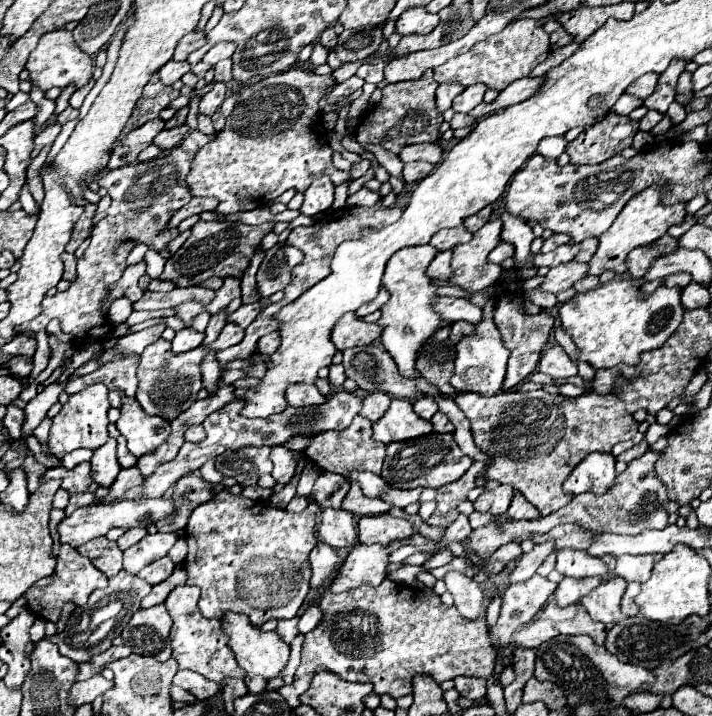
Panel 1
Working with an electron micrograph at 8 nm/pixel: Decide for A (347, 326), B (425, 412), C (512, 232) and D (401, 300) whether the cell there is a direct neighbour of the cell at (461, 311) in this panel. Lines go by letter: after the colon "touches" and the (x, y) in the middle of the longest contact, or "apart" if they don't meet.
A: apart
B: apart
C: apart
D: touches (435, 311)

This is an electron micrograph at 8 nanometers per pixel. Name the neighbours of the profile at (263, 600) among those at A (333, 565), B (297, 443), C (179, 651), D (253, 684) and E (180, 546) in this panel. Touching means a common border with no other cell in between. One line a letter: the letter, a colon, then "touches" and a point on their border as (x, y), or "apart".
A: touches (310, 564)
B: apart
C: touches (198, 600)
D: apart
E: touches (188, 548)

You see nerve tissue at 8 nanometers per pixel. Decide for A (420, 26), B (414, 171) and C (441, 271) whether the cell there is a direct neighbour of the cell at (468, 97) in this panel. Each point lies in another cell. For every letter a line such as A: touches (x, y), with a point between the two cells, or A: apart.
A: apart
B: apart
C: apart

